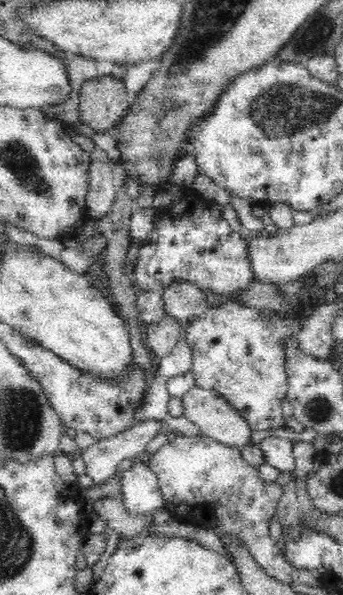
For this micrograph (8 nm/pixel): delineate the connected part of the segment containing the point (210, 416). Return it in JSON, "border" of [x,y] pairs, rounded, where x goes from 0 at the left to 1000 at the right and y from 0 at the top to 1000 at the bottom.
{"border":[[[569,647],[551,654],[551,659],[539,661],[539,666],[531,666],[531,681],[536,699],[577,718],[577,723],[592,733],[603,731],[621,736],[621,739],[633,739],[633,743],[673,751],[703,753],[714,748],[735,746],[735,726],[726,713],[668,681],[644,661],[621,654]]]}

